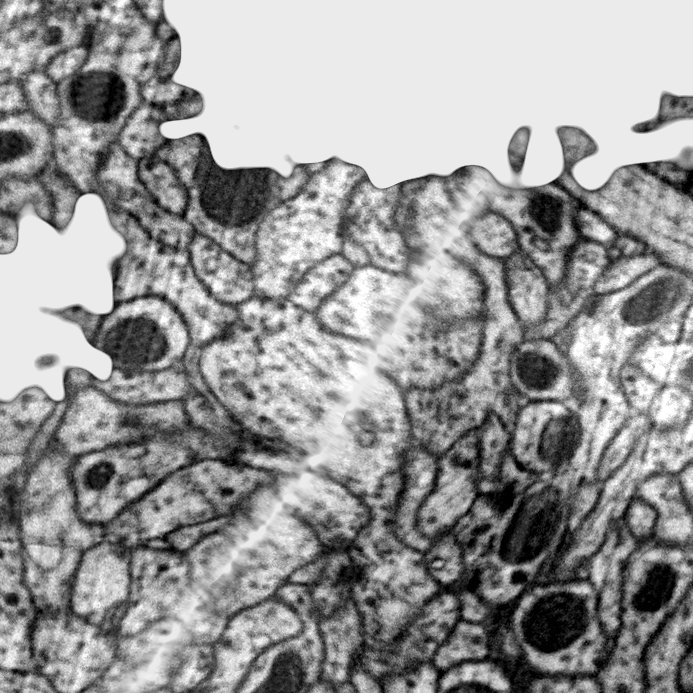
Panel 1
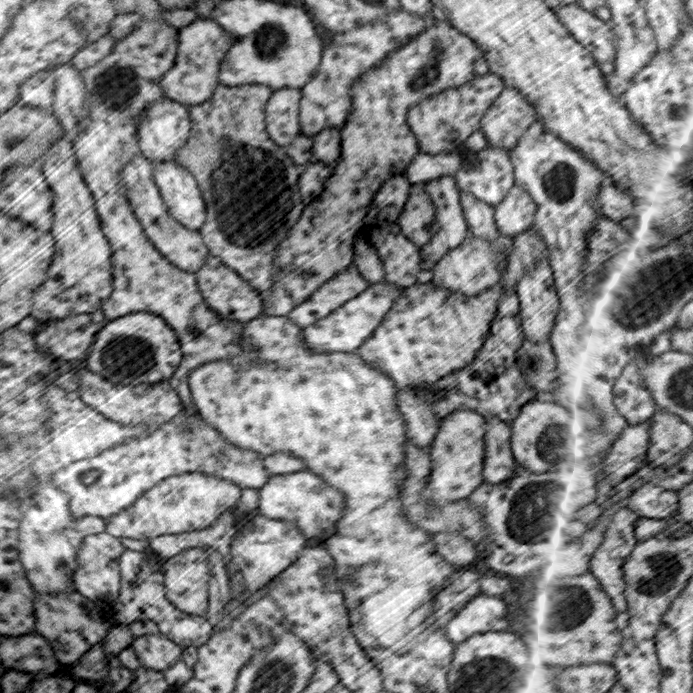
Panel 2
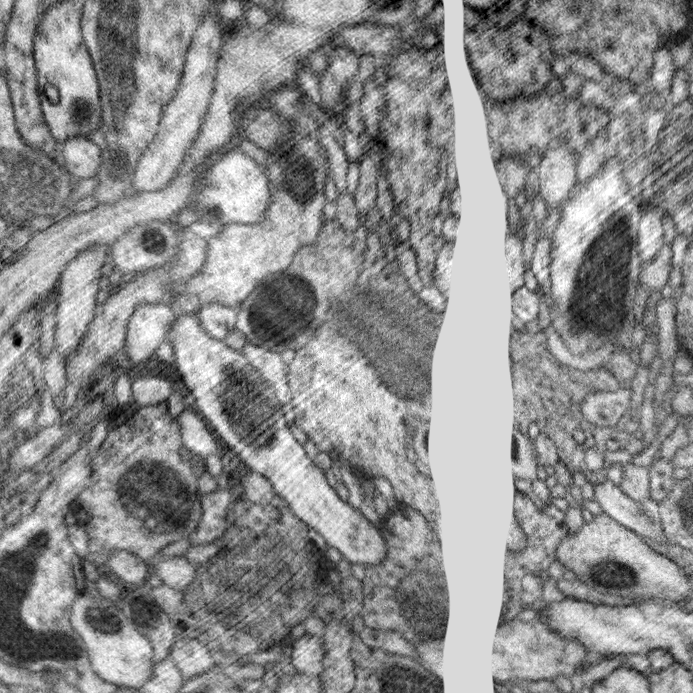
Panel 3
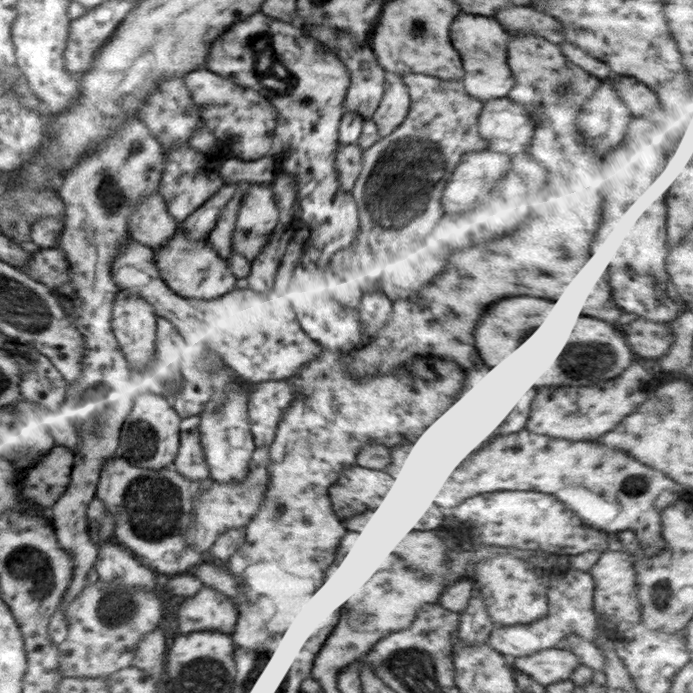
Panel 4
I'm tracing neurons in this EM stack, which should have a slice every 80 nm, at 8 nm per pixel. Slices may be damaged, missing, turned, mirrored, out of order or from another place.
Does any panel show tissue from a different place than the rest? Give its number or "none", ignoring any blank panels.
3

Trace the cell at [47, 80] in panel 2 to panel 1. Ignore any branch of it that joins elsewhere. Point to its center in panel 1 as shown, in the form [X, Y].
[10, 98]

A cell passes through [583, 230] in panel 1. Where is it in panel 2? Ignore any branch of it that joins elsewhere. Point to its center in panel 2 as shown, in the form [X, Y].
[614, 205]

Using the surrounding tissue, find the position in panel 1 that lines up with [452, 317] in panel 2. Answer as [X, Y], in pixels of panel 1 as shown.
[447, 329]

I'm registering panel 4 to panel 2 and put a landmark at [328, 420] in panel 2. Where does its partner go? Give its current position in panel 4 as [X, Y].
[335, 417]

